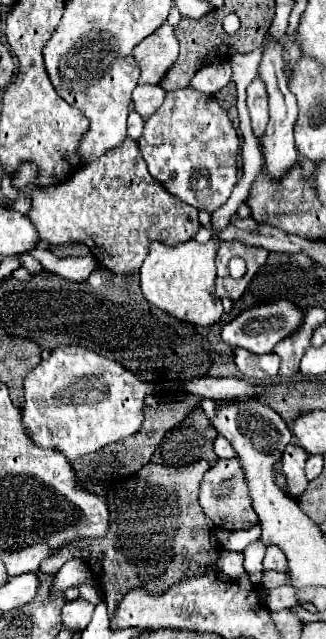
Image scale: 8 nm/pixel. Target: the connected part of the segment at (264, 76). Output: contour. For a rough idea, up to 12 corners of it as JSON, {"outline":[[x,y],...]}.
{"outline":[[279,40],[263,44],[257,76],[267,86],[265,168],[281,178],[297,160],[297,102]]}

